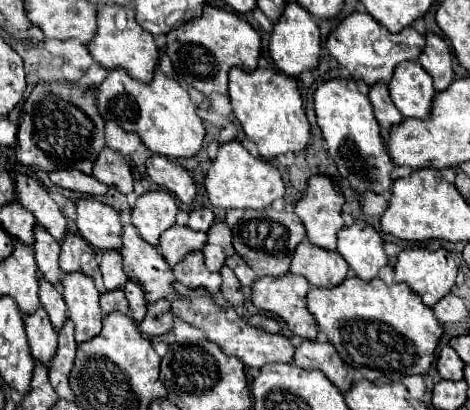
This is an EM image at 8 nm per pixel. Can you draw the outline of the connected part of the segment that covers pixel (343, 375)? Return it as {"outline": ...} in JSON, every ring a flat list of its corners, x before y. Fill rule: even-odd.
{"outline":[[305,339,293,355,293,365,301,369,319,369,327,375,331,383,335,383,341,391,347,391,353,383,353,369,343,363,335,347,331,347,329,341,319,343,319,341,309,341]]}

